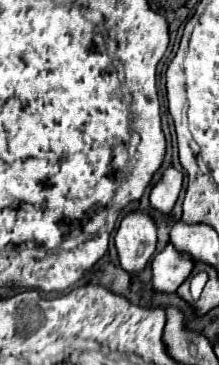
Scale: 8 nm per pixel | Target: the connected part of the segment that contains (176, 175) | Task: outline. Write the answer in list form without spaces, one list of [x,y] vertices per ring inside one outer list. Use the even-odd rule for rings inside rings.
[[[166,168],[162,180],[150,192],[150,206],[156,212],[168,216],[178,200],[180,190],[182,190],[182,172],[178,172],[176,168]]]

